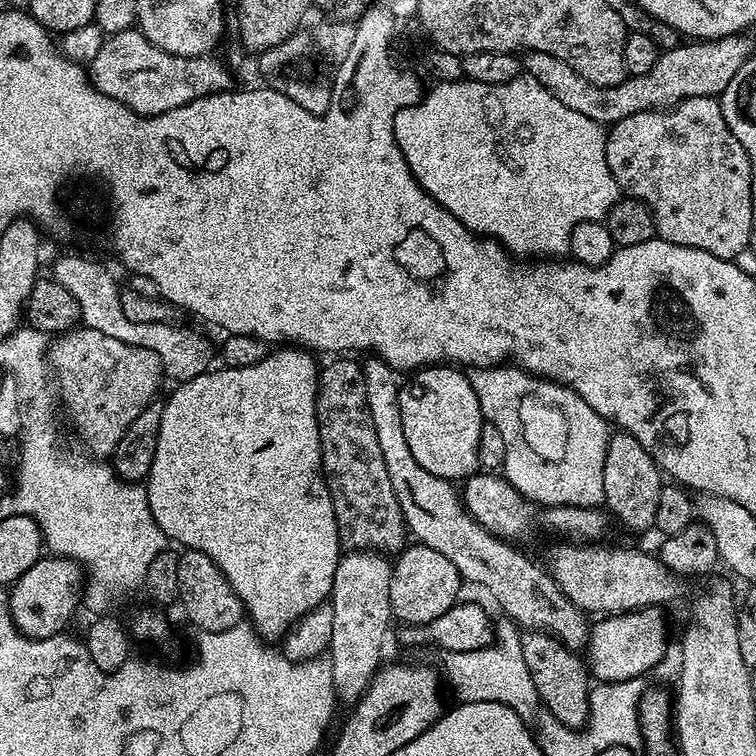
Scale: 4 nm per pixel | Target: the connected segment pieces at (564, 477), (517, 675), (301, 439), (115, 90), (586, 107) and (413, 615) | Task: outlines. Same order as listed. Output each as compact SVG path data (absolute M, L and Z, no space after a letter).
M519 366L477 368L471 373L470 379L474 394L478 394L485 421L498 426L498 434L502 434L502 442L506 446L502 475L511 482L514 490L545 509L558 506L600 508L603 505L602 466L606 466L610 435L608 421L590 410L590 406L586 406L581 396L574 394L574 390L570 390L566 385L534 376Z
M504 618L495 625L494 640L497 646L479 648L469 652L449 652L443 657L443 675L452 683L456 691L456 700L469 704L470 702L498 702L513 708L520 717L530 718L537 715L536 708L540 704L540 696L534 686L534 678L530 678L530 670L526 670L526 662L522 658L520 645L521 633L517 625Z
M289 347L288 361L276 368L275 355L269 354L262 362L254 362L254 366L241 368L217 367L215 370L203 372L198 378L190 378L177 383L172 397L164 400L162 410L162 426L158 430L158 450L154 450L154 462L146 477L150 514L154 514L154 522L164 531L165 537L184 550L201 552L226 574L230 586L234 586L234 594L244 603L244 611L256 633L265 641L279 641L293 624L297 624L310 610L325 603L331 597L334 570L342 555L338 522L334 518L334 506L330 502L328 487L320 466L320 439L316 425L316 377L318 375L317 357L311 351Z
M130 27L125 32L111 33L105 39L102 50L98 50L98 58L87 65L86 71L93 88L102 94L122 102L139 116L157 116L233 87L229 65L214 57L209 54L182 58L166 54L166 50L158 50L154 42L147 40L143 32Z
M748 34L719 36L717 40L697 40L680 42L677 48L665 47L660 53L654 67L646 70L646 74L625 76L618 86L594 86L574 66L566 66L562 58L554 58L554 54L525 51L522 56L522 68L527 75L546 86L558 102L570 106L570 110L578 110L578 114L586 114L594 123L601 126L617 124L622 118L639 112L654 112L658 108L672 108L686 98L719 97L730 86L730 81L738 70L754 54L752 40Z
M409 543L395 557L392 566L390 606L393 617L400 620L401 625L434 622L434 618L446 614L446 610L453 608L461 599L460 587L460 575L458 570L454 570L454 562L450 562L450 558L438 554L438 550L430 550L430 546L425 544Z

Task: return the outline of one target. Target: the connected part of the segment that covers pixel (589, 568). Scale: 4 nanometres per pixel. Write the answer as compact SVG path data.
M569 542L560 544L552 552L550 571L556 585L584 613L615 614L618 612L637 612L640 608L660 608L671 600L676 600L684 592L685 581L660 561L659 555L639 552L636 548L603 548L600 542Z

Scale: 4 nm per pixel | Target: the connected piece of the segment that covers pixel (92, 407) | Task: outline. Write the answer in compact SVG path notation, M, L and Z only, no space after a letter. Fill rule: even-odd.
M77 326L70 332L57 335L51 341L48 353L48 363L54 373L58 385L58 400L68 411L68 420L76 427L80 440L85 444L93 457L108 458L118 446L122 434L126 434L126 426L146 410L152 400L157 399L162 381L162 369L158 362L158 354L150 350L142 350L142 346L130 346L126 342L118 342L118 338L109 338L107 334L93 328Z

